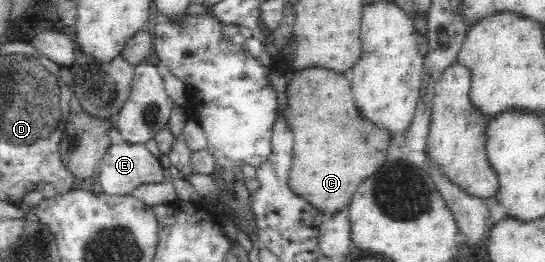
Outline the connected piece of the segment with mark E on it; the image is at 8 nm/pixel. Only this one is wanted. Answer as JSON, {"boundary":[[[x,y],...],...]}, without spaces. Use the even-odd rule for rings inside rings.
{"boundary":[[[113,143],[108,145],[97,170],[96,181],[109,196],[125,196],[141,183],[165,182],[163,165],[159,157],[155,157],[145,146],[145,143]]]}

